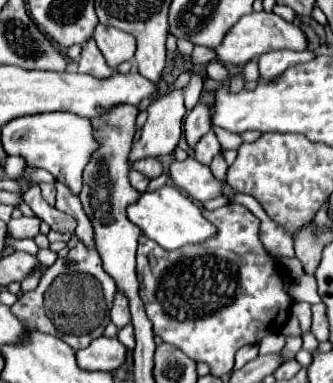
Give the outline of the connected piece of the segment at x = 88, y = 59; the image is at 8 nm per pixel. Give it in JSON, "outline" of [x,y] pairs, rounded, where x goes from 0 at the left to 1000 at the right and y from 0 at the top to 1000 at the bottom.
{"outline":[[[279,102],[249,112],[249,133],[243,133],[243,154],[231,164],[231,185],[237,191],[273,191],[285,201],[327,201],[333,191],[345,191],[345,180],[321,175],[321,164],[315,164],[315,154],[309,154],[309,144],[291,128]]]}

